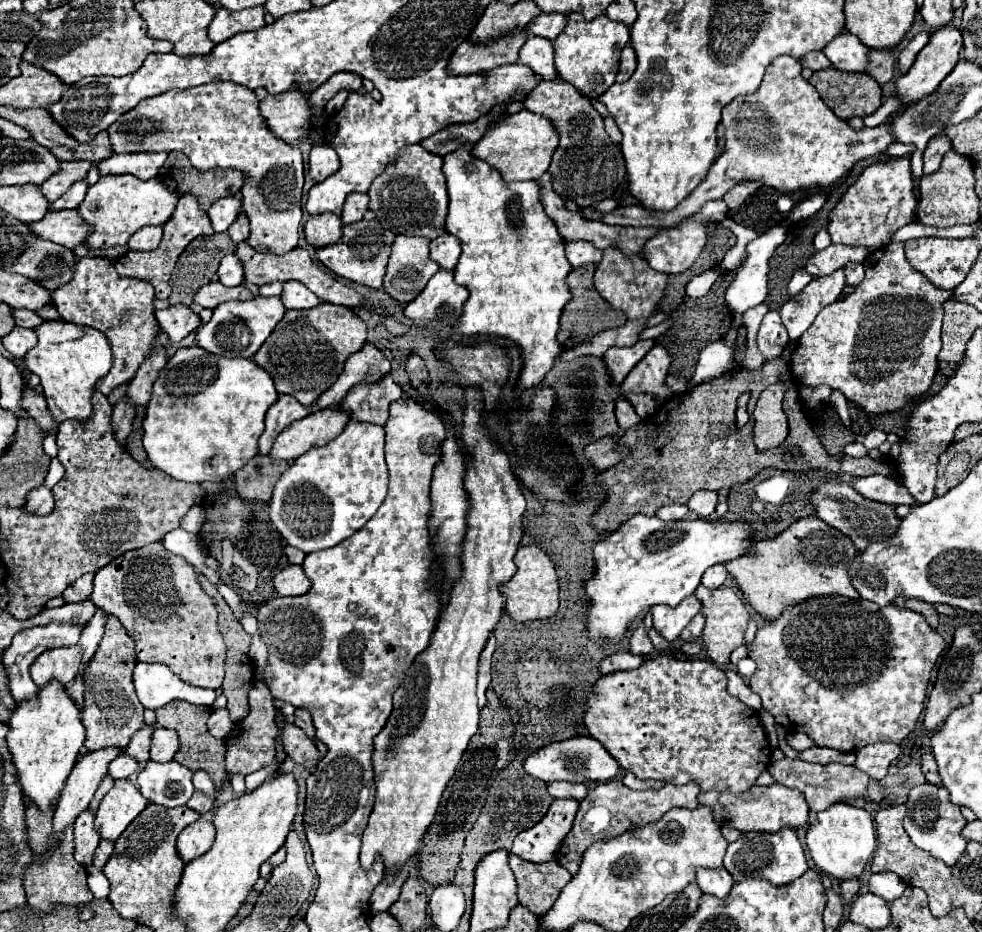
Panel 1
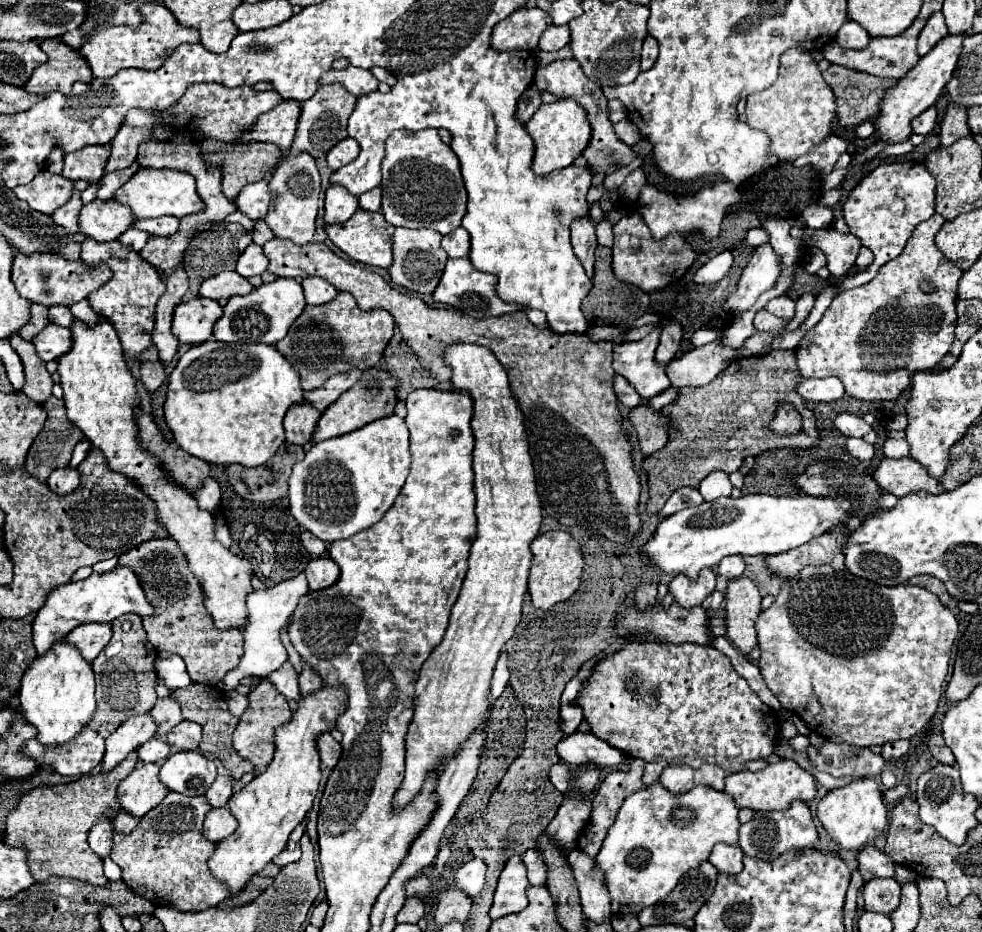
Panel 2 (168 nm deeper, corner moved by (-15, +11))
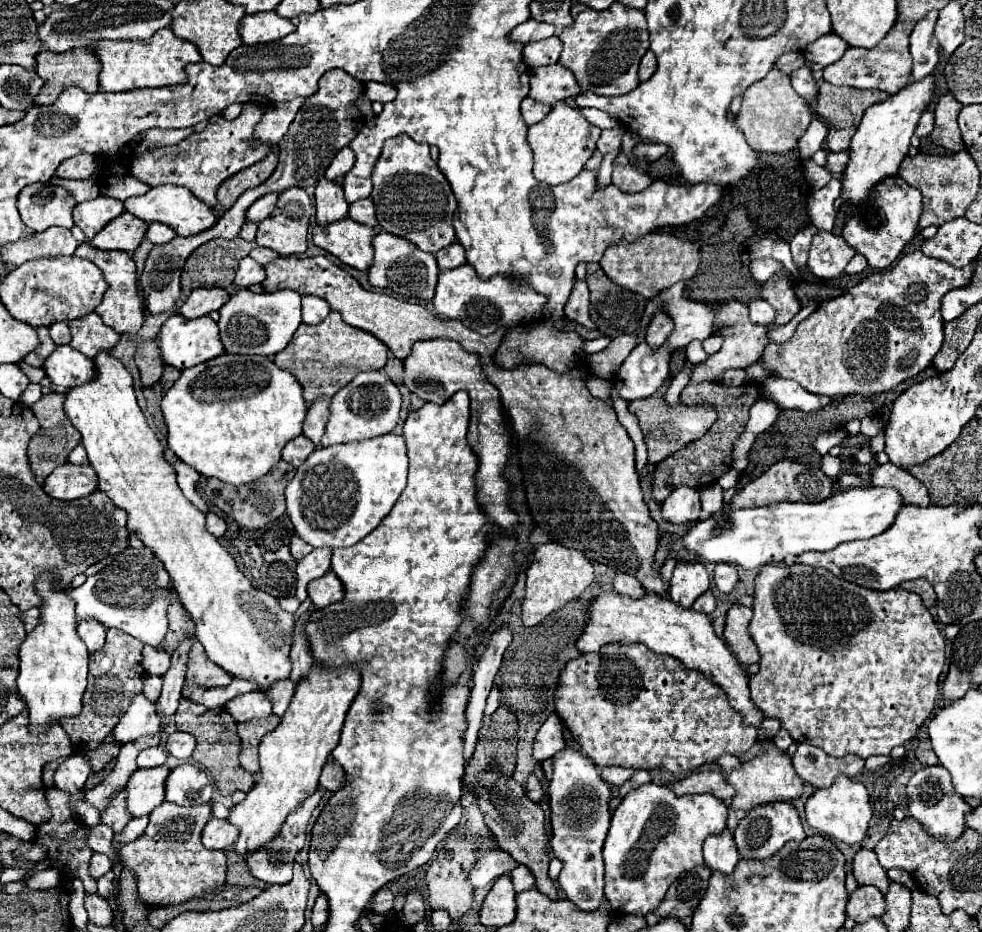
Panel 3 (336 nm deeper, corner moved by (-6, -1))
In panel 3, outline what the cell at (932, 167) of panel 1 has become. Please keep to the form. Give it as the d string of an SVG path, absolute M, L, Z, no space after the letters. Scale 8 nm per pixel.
M948 93L944 97L940 97L936 109L934 109L934 131L932 131L932 141L948 151L962 151L964 149L964 141L956 123L956 117L960 113L962 105Z

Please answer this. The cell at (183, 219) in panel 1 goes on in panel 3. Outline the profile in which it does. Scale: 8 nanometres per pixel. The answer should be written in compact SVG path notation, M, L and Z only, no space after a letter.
M248 103L244 105L242 113L232 121L226 121L226 119L210 121L202 133L194 133L188 139L180 141L178 145L138 153L130 161L130 175L138 177L138 181L150 187L164 185L164 183L182 185L190 189L192 195L196 195L208 207L216 209L218 207L216 189L226 177L254 165L268 153L276 151L276 149L270 149L270 145L262 145L262 141L254 141L254 125L258 125L258 121L262 119L262 113L264 113L262 105Z

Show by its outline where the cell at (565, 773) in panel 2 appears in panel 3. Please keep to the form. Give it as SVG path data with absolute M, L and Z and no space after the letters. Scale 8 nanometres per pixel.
M530 775L528 781L526 781L526 795L528 795L532 801L536 801L536 803L540 803L540 801L546 797L546 791L544 791L542 783L540 783L534 775Z

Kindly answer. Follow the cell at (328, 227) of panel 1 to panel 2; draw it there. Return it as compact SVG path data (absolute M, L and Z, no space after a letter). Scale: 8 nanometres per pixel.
M331 185L325 193L325 223L343 223L359 209L359 201L341 185Z

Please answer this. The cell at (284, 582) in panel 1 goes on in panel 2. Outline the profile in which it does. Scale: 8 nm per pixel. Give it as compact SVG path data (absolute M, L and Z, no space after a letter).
M329 557L311 559L307 569L305 569L305 575L307 575L311 591L327 589L329 585L333 585L339 579L339 573L341 573L339 565L333 559L329 559Z

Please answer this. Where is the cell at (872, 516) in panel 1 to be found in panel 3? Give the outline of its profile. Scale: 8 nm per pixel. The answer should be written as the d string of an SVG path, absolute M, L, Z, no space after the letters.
M780 461L772 465L766 473L762 473L756 481L748 483L740 493L736 493L728 505L728 509L742 509L742 507L760 507L772 505L780 501L804 501L804 503L818 503L826 497L834 495L834 479L826 477L818 467L808 467L792 461Z

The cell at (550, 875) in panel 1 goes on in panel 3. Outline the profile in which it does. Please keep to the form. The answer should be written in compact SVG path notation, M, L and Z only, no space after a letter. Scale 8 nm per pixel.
M518 865L512 873L510 873L510 879L514 883L514 889L516 893L522 893L522 891L528 891L534 887L534 875L530 873L530 869L526 869L524 865Z

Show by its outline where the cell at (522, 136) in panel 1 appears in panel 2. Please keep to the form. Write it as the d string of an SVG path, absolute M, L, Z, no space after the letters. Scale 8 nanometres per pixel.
M559 99L551 105L541 105L535 115L525 123L525 127L535 141L533 171L537 175L547 175L555 169L569 167L591 141L591 125L587 121L587 111L575 99Z

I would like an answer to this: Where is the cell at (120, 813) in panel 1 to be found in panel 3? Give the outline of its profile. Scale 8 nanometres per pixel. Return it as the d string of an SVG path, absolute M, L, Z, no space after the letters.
M154 767L154 769L138 769L132 773L130 781L126 783L126 805L132 817L148 815L154 807L164 801L164 779L168 775L168 767Z

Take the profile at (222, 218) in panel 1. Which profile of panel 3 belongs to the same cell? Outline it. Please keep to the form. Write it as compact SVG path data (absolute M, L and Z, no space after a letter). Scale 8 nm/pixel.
M268 193L264 197L260 197L258 201L254 201L250 205L250 209L246 211L246 223L254 221L254 223L260 223L262 219L270 217L272 209L276 207L276 199L278 199L278 193Z

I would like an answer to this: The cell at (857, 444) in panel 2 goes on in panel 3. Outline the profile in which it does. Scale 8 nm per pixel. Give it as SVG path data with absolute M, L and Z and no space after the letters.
M826 453L826 455L822 457L822 471L824 471L828 477L836 479L838 473L840 473L840 469L842 469L842 461L840 461L838 457L832 457L830 453Z

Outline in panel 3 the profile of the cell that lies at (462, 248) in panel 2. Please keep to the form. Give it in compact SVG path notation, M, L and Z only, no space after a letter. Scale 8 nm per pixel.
M452 243L452 245L448 245L446 249L440 249L440 251L436 253L436 261L438 261L440 271L460 267L462 263L466 263L466 257L464 257L464 249L462 249L462 245L460 245L460 243Z

